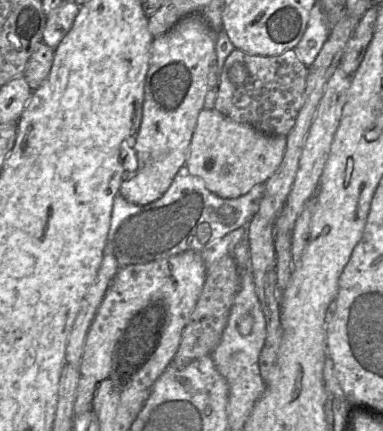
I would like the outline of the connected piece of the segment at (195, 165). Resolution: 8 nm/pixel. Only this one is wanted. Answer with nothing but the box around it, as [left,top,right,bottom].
[185,109,287,199]

